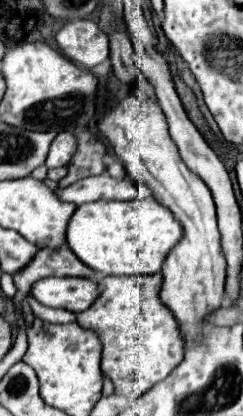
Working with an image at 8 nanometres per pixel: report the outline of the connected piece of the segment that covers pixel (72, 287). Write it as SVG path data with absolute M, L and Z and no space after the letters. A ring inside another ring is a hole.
M42 278L30 288L32 298L50 308L64 308L70 312L86 310L98 298L98 282L88 278Z

